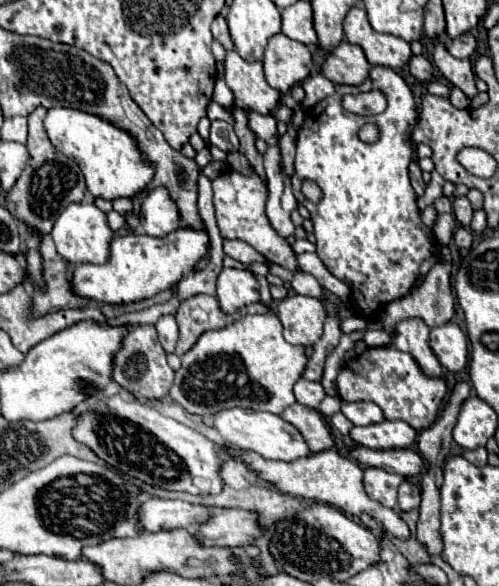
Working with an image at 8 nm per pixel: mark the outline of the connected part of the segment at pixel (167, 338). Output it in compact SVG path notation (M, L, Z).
M165 315L161 317L157 323L155 323L155 329L157 329L157 335L159 335L159 341L165 349L165 353L173 353L175 351L175 343L177 343L177 323L175 323L175 315Z

